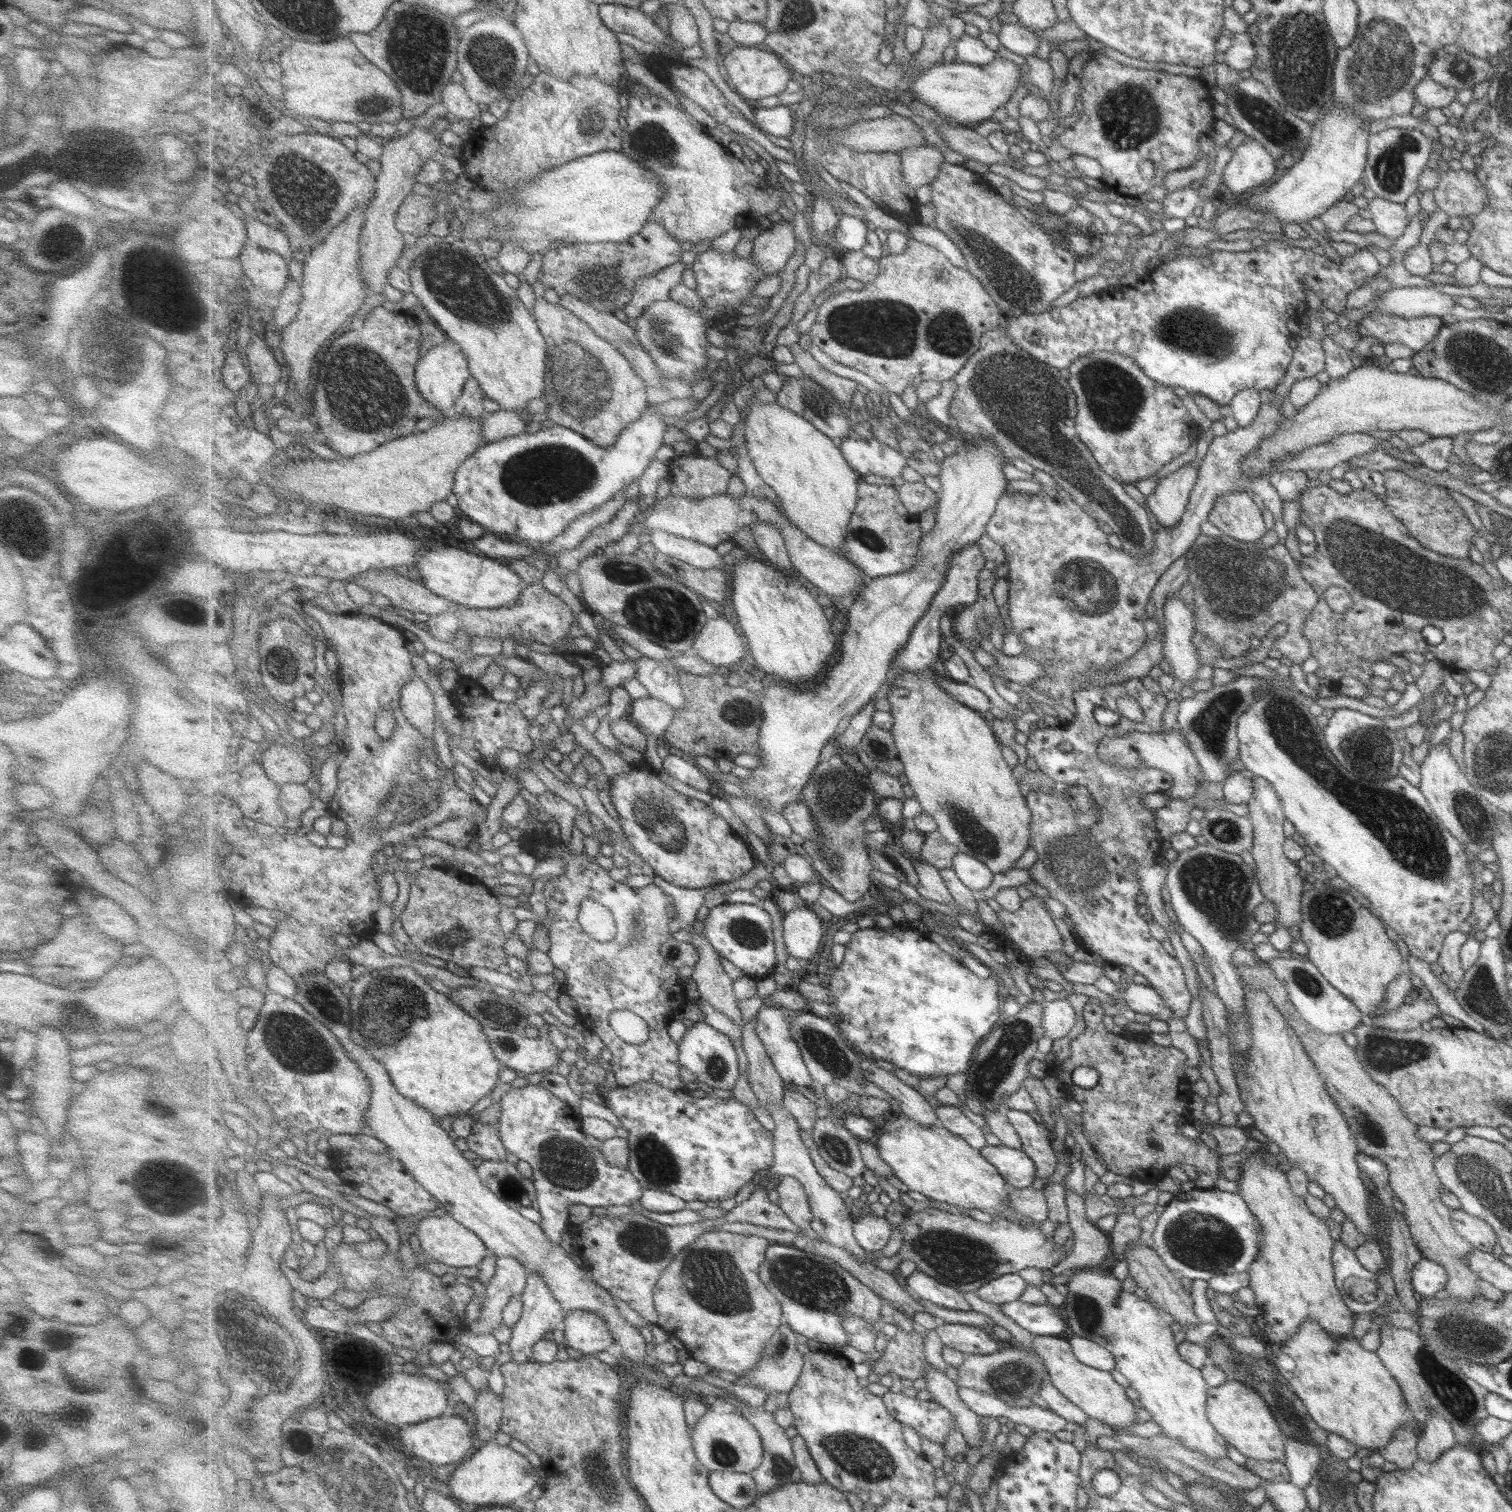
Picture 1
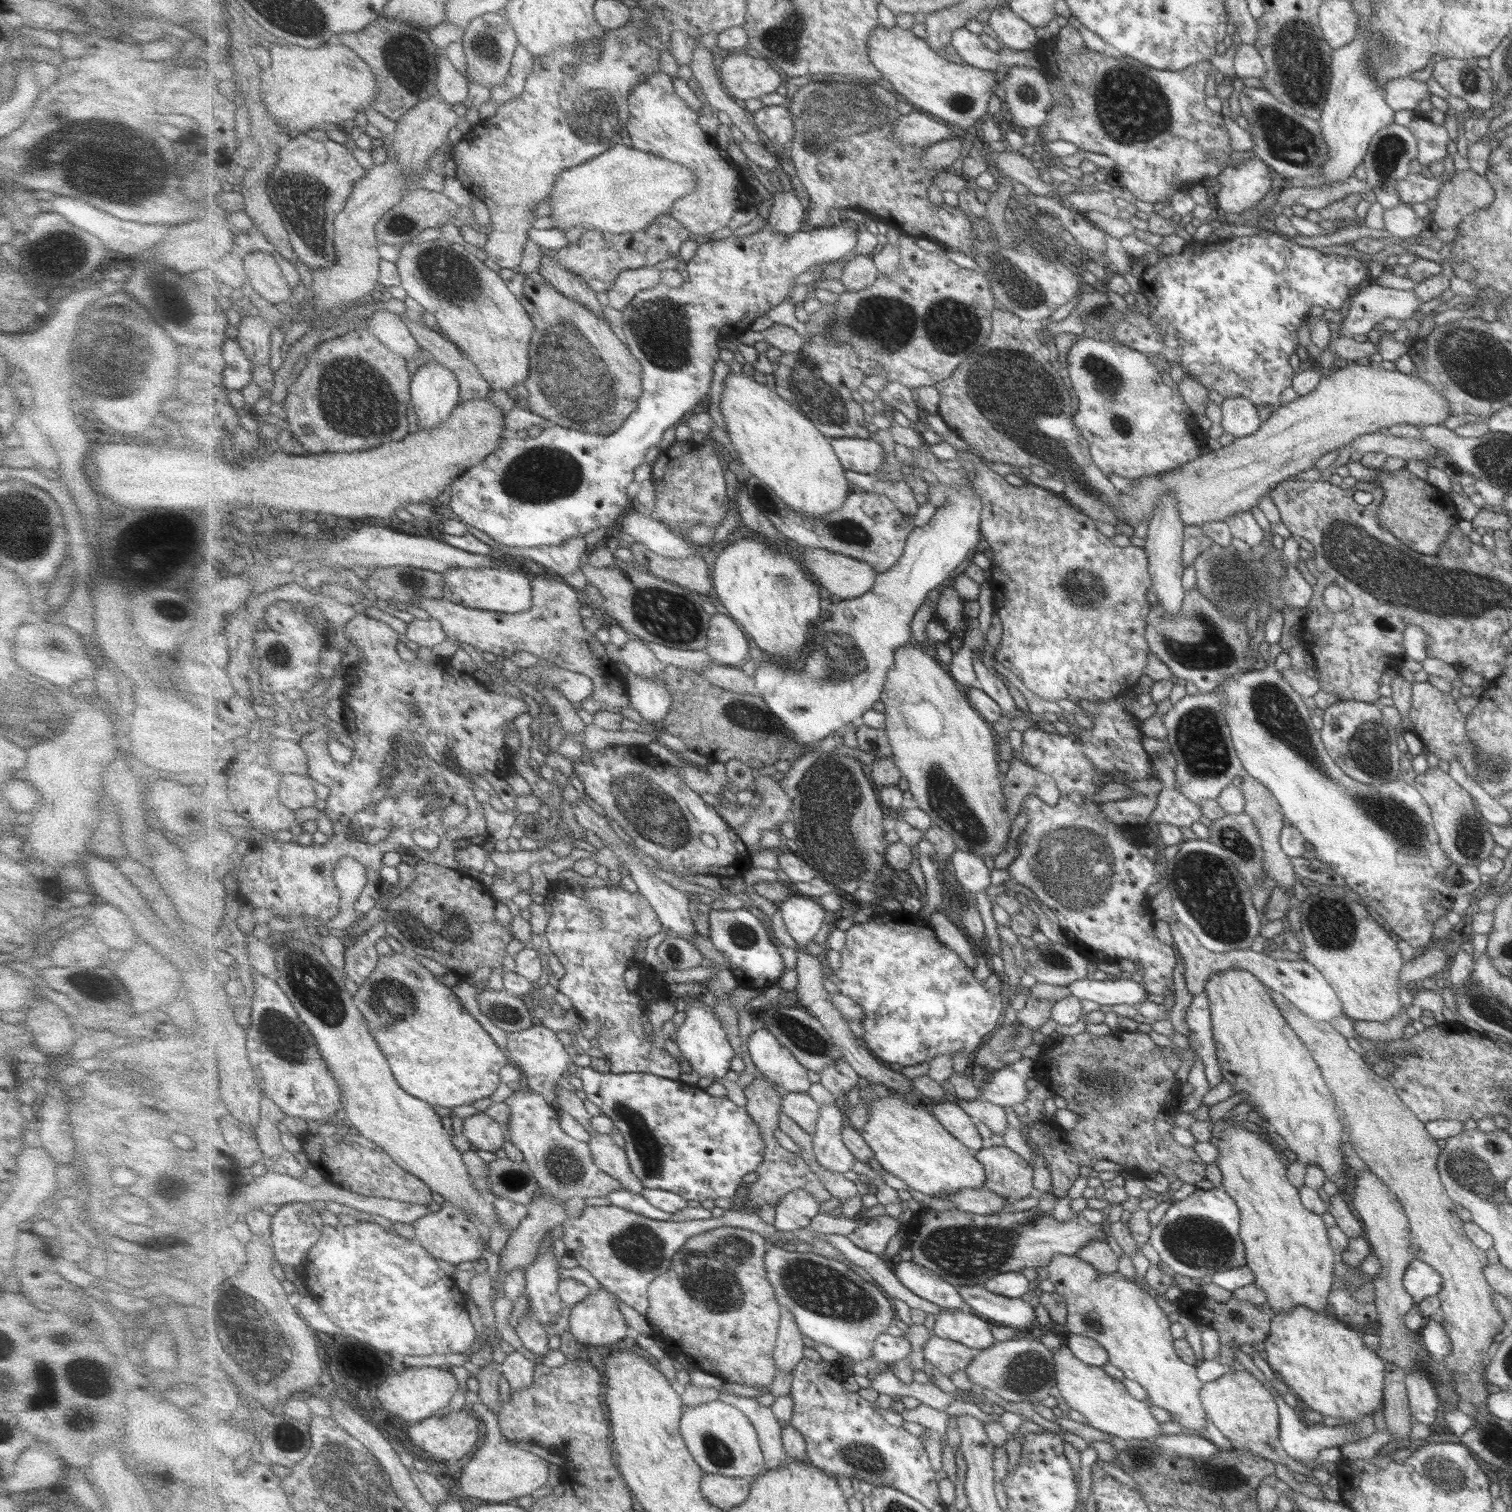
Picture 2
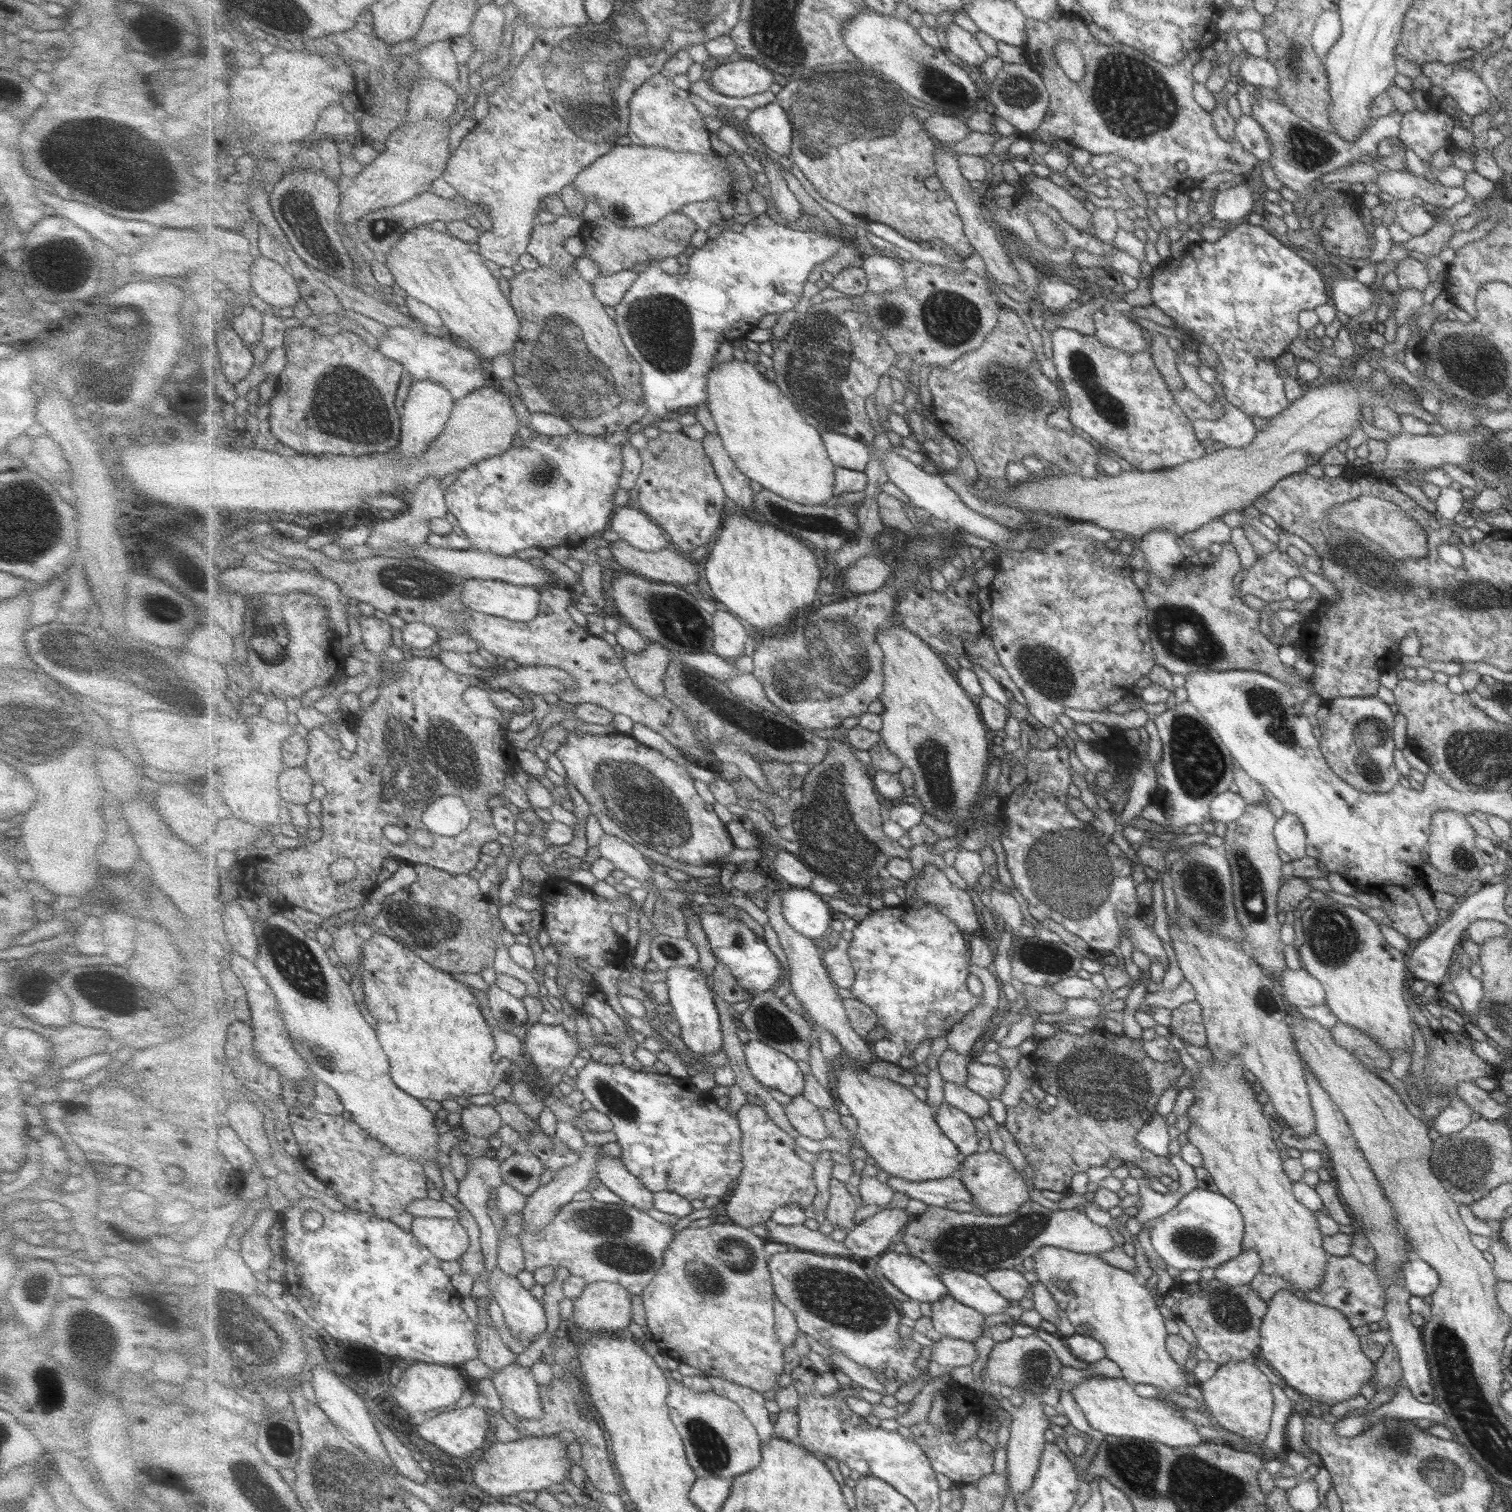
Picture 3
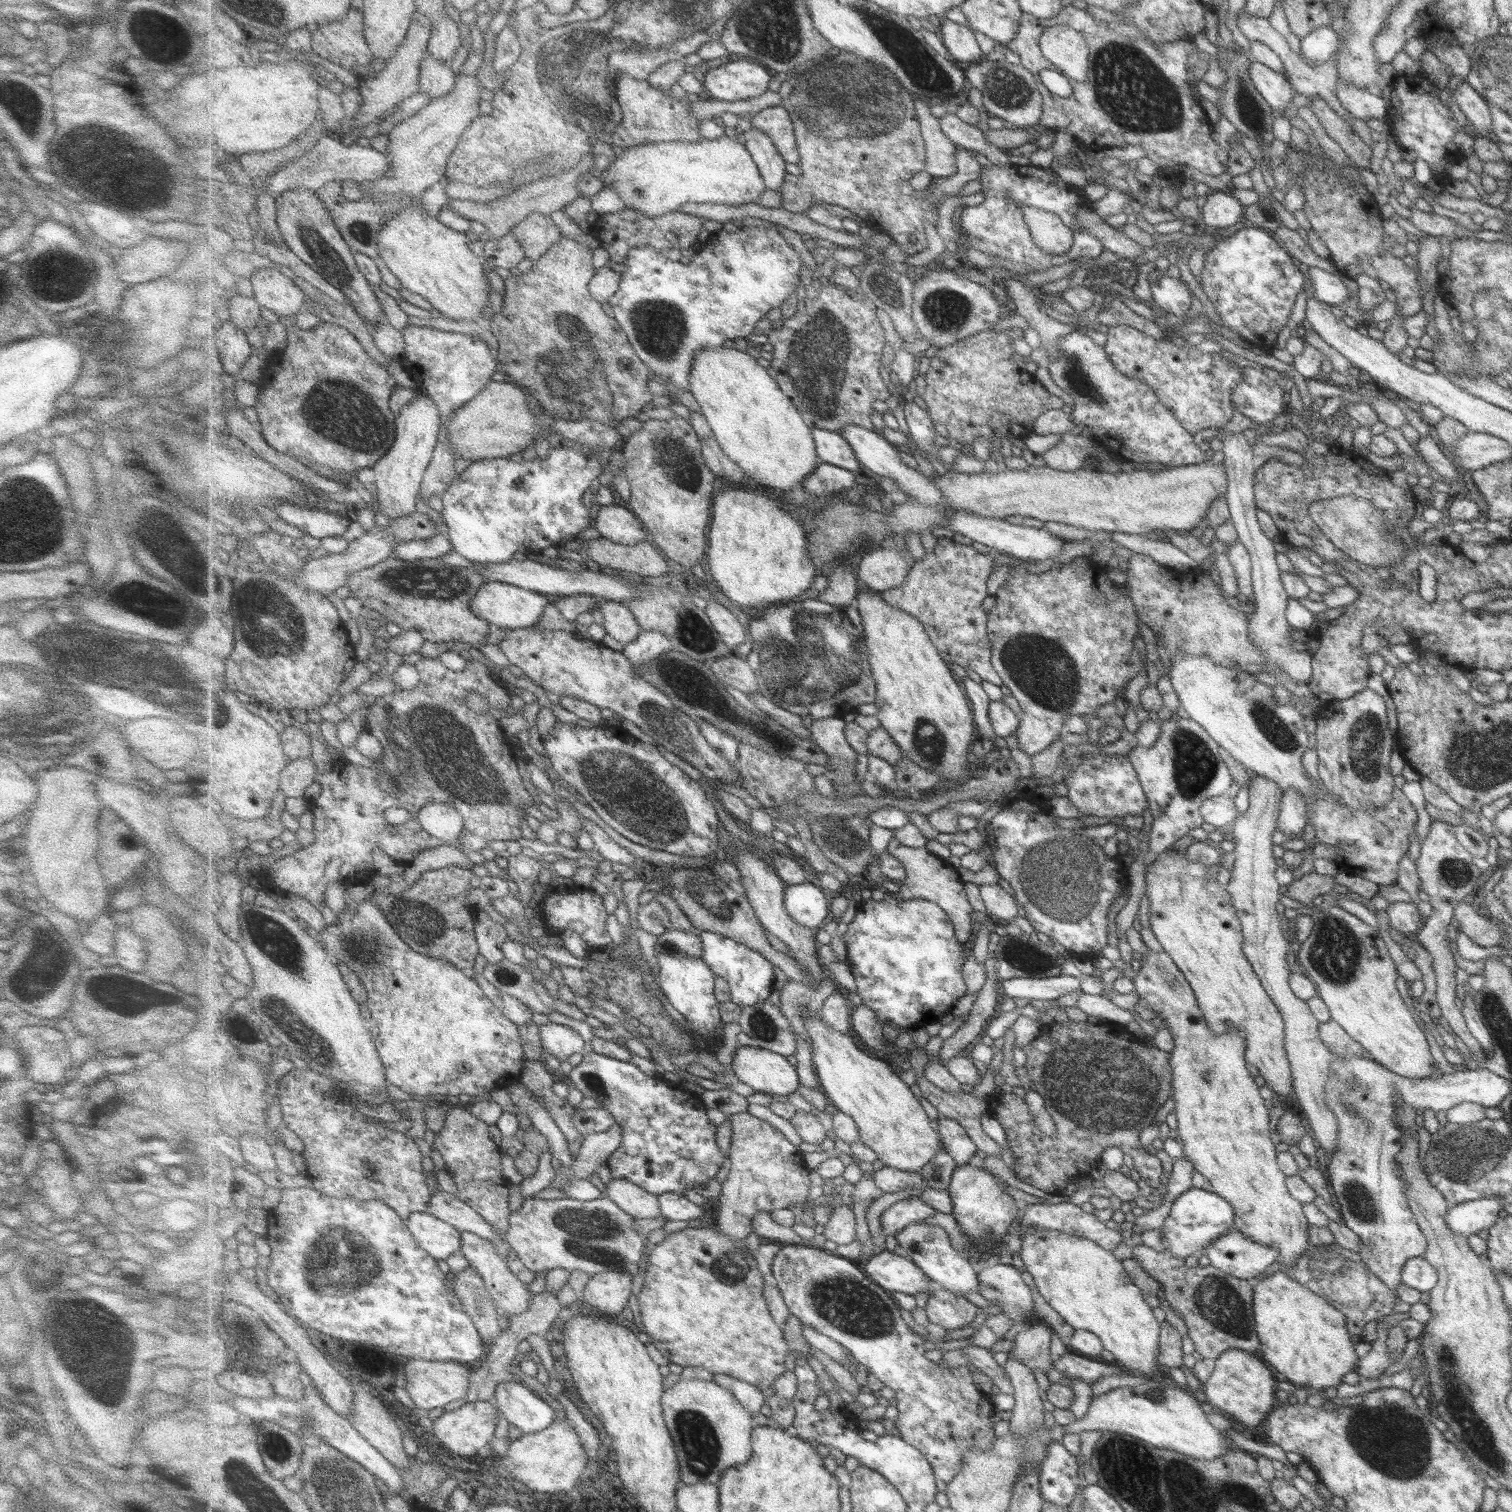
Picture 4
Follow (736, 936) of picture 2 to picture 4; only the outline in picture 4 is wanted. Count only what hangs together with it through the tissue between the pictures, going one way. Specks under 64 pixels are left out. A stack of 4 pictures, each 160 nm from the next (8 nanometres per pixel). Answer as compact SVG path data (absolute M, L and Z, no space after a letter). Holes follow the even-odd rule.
M700 931L699 938L704 948L702 959L710 965L717 976L721 976L729 984L731 1002L743 1008L774 999L776 995L773 985L775 984L774 964L767 960L766 956L755 952L755 949L749 948L746 944L716 932Z

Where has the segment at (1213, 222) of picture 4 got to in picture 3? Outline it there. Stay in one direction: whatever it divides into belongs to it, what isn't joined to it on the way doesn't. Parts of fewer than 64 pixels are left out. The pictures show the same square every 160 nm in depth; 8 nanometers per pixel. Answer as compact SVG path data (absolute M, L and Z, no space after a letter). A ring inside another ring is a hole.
M1239 179L1236 186L1213 191L1210 205L1211 211L1207 218L1237 220L1251 213L1253 199L1244 179Z

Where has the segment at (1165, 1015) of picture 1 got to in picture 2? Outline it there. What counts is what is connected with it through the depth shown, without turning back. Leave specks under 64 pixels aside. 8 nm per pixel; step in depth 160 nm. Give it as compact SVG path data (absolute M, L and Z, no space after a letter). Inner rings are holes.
M1085 979L1068 986L1072 995L1081 1000L1092 1000L1101 1006L1139 1004L1147 998L1143 987L1131 979L1104 981Z

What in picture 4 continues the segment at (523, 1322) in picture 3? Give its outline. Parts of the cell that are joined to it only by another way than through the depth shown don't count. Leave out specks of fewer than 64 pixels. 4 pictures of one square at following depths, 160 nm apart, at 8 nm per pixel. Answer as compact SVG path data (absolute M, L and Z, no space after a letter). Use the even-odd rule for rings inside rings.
M463 1231L462 1234L462 1253L469 1265L471 1265L477 1273L483 1278L487 1291L493 1299L493 1303L497 1309L504 1314L515 1316L525 1313L527 1307L531 1307L531 1301L535 1299L535 1295L530 1292L527 1284L524 1284L509 1270L505 1260L499 1257L497 1253L498 1244L493 1241L487 1241L485 1238L479 1237L471 1232Z

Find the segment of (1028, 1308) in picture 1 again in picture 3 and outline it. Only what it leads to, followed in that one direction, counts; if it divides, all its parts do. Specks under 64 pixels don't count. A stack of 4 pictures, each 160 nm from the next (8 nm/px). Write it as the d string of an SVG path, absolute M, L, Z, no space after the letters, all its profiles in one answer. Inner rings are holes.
M951 1267L939 1273L939 1276L946 1285L949 1296L983 1313L984 1316L1003 1314L1013 1305L1013 1302L1000 1296L999 1292L990 1286L986 1276L979 1277L979 1274L967 1272L965 1269L951 1269Z

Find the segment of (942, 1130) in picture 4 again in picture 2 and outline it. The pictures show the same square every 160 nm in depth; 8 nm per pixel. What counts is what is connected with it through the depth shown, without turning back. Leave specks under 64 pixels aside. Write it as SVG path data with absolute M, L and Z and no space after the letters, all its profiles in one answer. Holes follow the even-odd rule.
M945 1100L943 1103L930 1106L930 1109L938 1117L939 1122L953 1136L963 1141L963 1144L966 1144L971 1151L983 1149L983 1138L975 1126L975 1120L961 1105Z

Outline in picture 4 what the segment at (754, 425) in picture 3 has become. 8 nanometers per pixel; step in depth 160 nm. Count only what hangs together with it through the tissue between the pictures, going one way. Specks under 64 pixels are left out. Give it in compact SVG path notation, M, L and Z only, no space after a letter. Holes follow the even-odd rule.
M712 347L696 355L690 381L690 392L699 402L701 413L708 420L720 447L741 467L749 480L779 492L801 489L801 484L816 471L820 458L813 429L791 398L782 391L777 378L769 376L765 367L746 351Z

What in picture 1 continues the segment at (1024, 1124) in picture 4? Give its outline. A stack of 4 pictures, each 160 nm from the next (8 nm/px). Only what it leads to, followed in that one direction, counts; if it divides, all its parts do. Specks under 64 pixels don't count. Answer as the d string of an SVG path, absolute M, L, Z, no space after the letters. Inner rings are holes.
M1088 1002L1085 1010L1097 1012L1099 1026L1093 1030L1085 1029L1071 1041L1071 1054L1055 1070L1053 1079L1060 1085L1059 1088L1064 1096L1074 1096L1075 1100L1082 1105L1082 1129L1097 1156L1106 1163L1108 1170L1113 1174L1121 1174L1143 1182L1148 1182L1150 1178L1160 1177L1168 1167L1174 1164L1189 1164L1197 1171L1198 1177L1193 1181L1195 1188L1214 1188L1213 1182L1220 1176L1219 1156L1198 1138L1187 1138L1179 1131L1181 1124L1191 1121L1187 1106L1193 1092L1183 1072L1185 1055L1171 1045L1165 1047L1153 1043L1150 1039L1130 1040L1117 1036L1113 1032L1108 1033L1103 1024L1103 1016L1106 1015L1104 1007ZM1079 1066L1092 1066L1098 1070L1100 1077L1093 1088L1075 1086L1072 1076L1075 1068Z

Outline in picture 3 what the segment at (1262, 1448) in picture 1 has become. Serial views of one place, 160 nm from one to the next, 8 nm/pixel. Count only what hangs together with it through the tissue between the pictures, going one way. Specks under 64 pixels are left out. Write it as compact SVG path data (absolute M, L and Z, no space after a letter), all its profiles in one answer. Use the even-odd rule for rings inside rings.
M1251 1359L1247 1361L1232 1361L1219 1365L1217 1371L1205 1382L1199 1385L1202 1393L1202 1405L1206 1408L1209 1417L1215 1420L1214 1424L1221 1426L1223 1430L1247 1440L1249 1444L1261 1446L1266 1437L1270 1416L1272 1413L1272 1394L1270 1393L1270 1383L1267 1378L1255 1367Z

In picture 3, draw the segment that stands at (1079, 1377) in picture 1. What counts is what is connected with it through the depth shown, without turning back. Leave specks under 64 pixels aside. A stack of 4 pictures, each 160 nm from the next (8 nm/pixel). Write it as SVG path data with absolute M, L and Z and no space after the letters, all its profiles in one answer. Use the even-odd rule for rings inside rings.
M1091 1377L1069 1391L1089 1426L1105 1436L1135 1438L1171 1447L1197 1446L1205 1442L1195 1431L1196 1426L1193 1423L1185 1421L1178 1412L1168 1407L1161 1399L1139 1398L1133 1385L1123 1378Z

